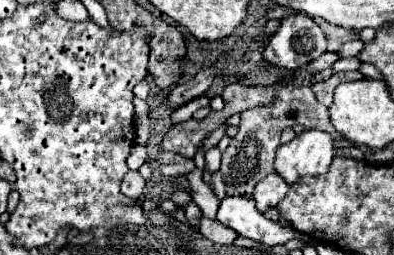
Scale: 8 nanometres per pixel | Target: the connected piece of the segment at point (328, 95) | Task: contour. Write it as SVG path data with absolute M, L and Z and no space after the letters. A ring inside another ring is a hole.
M349 71L349 73L337 73L337 75L331 75L327 81L321 81L321 83L315 83L311 85L315 97L319 103L323 103L325 107L331 107L333 105L333 91L337 85L345 83L345 81L359 81L363 79L363 73L361 71Z

